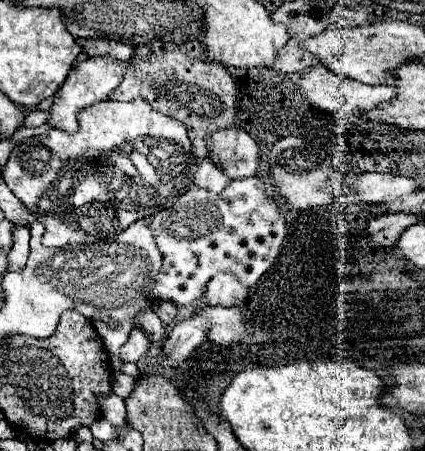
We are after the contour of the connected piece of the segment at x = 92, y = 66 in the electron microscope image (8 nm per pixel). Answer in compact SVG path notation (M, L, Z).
M97 56L97 58L89 58L89 60L81 62L77 68L73 68L69 72L69 76L63 82L63 86L59 88L57 100L51 106L51 116L49 116L47 122L53 128L61 128L61 130L73 134L79 128L79 122L77 122L79 110L85 110L87 106L93 106L97 102L109 100L111 94L115 92L115 88L119 86L119 80L123 80L123 74L125 74L125 70L129 66L131 66L129 60L127 62L115 62L113 58L107 58L107 56Z

